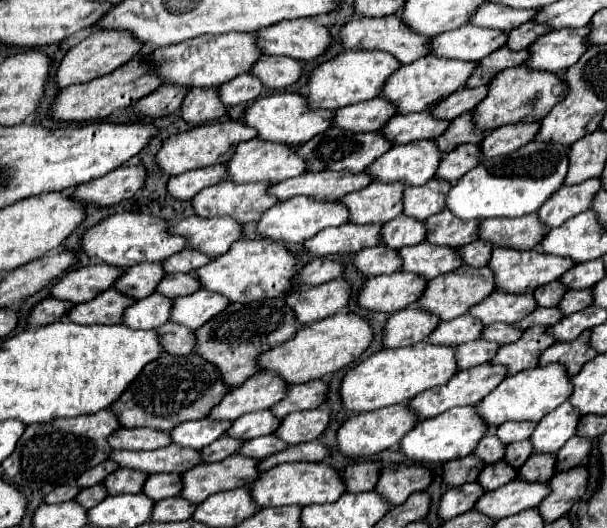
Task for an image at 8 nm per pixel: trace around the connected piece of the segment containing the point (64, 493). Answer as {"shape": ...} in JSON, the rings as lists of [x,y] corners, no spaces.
{"shape":[[[58,486],[52,492],[44,496],[44,504],[58,504],[58,502],[68,502],[80,492],[78,486]]]}

